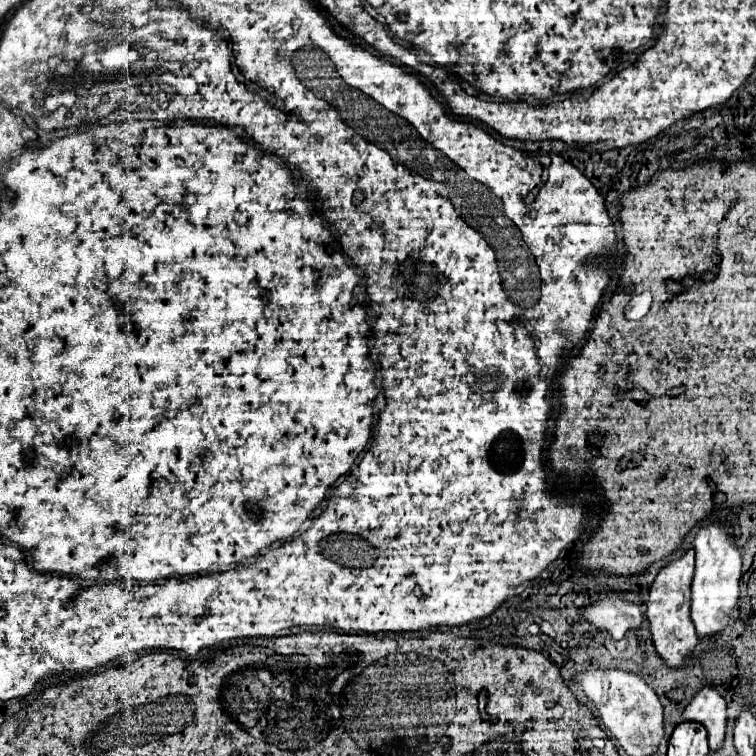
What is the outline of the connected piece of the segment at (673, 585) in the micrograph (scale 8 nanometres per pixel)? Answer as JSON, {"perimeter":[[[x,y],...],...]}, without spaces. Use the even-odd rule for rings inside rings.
{"perimeter":[[[690,547],[680,559],[662,567],[650,587],[648,609],[646,617],[650,621],[650,631],[654,639],[654,647],[658,655],[670,667],[678,667],[688,653],[692,653],[694,645],[698,643],[696,629],[690,619],[690,583],[694,575],[694,549]]]}

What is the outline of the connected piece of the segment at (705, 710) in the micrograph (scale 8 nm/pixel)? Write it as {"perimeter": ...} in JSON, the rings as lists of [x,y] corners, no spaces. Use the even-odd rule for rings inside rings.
{"perimeter":[[[702,687],[682,713],[684,721],[700,721],[708,731],[710,749],[718,749],[726,731],[726,701],[720,693],[706,693]]]}

